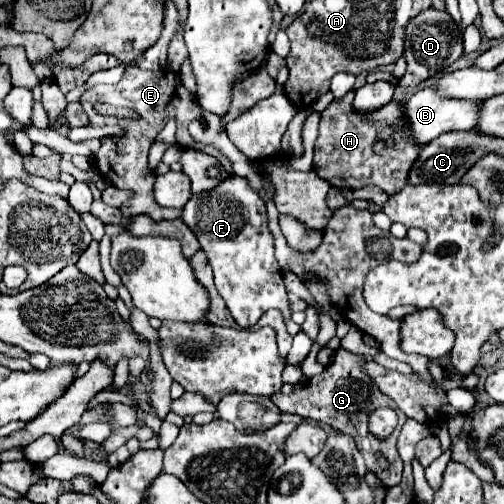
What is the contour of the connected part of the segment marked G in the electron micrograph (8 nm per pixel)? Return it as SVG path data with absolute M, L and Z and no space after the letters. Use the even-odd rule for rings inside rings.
M340 347L334 355L334 361L330 365L324 367L324 371L312 379L308 379L308 383L304 383L300 389L296 389L294 395L286 397L282 393L274 393L270 399L274 405L278 405L278 409L282 409L282 413L290 413L290 415L300 415L304 419L312 419L312 421L318 421L318 423L326 423L330 425L332 429L340 431L340 433L346 433L346 435L352 435L362 457L366 459L366 467L386 485L386 487L394 487L400 483L402 479L402 459L396 451L396 439L398 439L398 427L404 425L406 421L406 415L394 407L394 401L390 401L390 397L386 397L378 385L374 385L372 377L366 373L364 369L366 365L366 357L364 355L358 355L358 353L352 353L352 351L346 351L344 347ZM370 407L376 409L376 407L392 407L398 417L400 417L400 425L390 433L390 437L386 439L378 439L374 435L370 435L368 431L368 415L370 415ZM382 451L386 455L386 459L390 461L390 469L388 471L382 471L378 465L376 465L376 459L374 455Z

